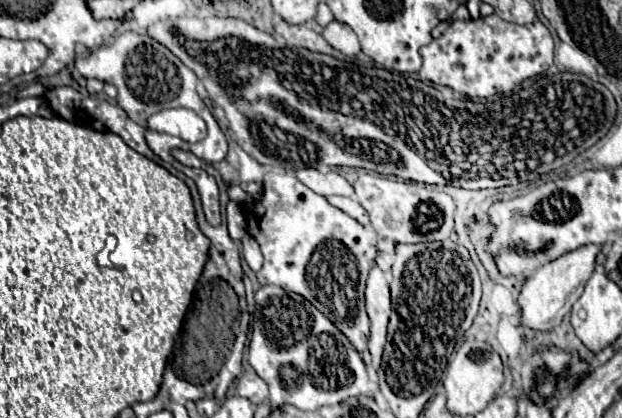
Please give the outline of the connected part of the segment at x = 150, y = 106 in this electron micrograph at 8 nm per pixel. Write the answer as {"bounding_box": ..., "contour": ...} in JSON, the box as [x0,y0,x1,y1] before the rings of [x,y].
{"bounding_box":[72,33,227,167],"contour":[[[123,33],[119,37],[115,37],[111,43],[101,45],[99,49],[91,51],[91,55],[77,59],[75,61],[77,71],[72,72],[75,79],[84,77],[86,79],[95,78],[105,83],[111,83],[117,87],[119,95],[117,95],[117,103],[121,109],[125,109],[125,113],[139,125],[145,125],[145,121],[161,111],[163,107],[189,107],[193,109],[197,115],[203,117],[203,121],[207,123],[207,137],[199,143],[187,143],[183,139],[175,139],[169,137],[165,133],[155,133],[155,131],[147,131],[145,139],[147,145],[151,147],[151,151],[155,155],[159,155],[163,161],[171,163],[173,167],[181,167],[181,163],[171,155],[171,149],[183,149],[183,151],[193,151],[199,159],[203,161],[223,161],[227,155],[227,139],[223,135],[223,131],[219,129],[215,117],[211,115],[211,111],[205,107],[205,103],[199,99],[197,95],[197,75],[185,67],[167,47],[163,47],[161,43],[149,39],[147,35],[139,35],[139,33]]]}

